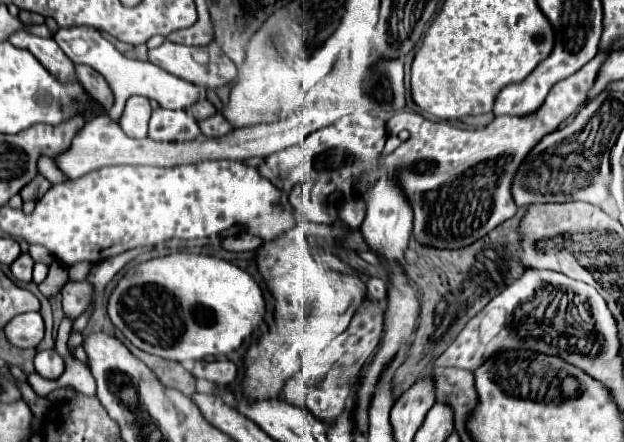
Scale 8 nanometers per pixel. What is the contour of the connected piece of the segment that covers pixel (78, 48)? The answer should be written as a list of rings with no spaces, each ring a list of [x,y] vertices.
[[[73,26],[73,28],[59,28],[57,34],[53,36],[55,42],[59,44],[59,48],[75,62],[75,64],[85,64],[91,66],[93,70],[97,70],[101,76],[105,76],[105,80],[109,82],[113,94],[115,94],[115,104],[109,110],[109,118],[113,118],[113,122],[119,124],[119,118],[123,114],[125,102],[129,96],[141,94],[147,96],[151,100],[157,100],[161,108],[173,108],[173,110],[183,110],[189,108],[193,102],[205,98],[205,88],[195,86],[191,82],[185,82],[165,70],[161,70],[159,66],[151,64],[151,62],[141,62],[141,60],[131,60],[125,58],[109,40],[105,40],[99,30],[89,28],[89,26]]]

